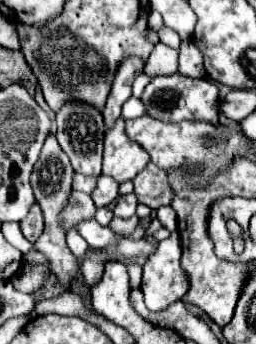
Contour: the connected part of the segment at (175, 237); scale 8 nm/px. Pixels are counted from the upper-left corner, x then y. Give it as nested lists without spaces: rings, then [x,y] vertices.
[[[173,231],[159,243],[157,251],[147,257],[143,265],[143,295],[145,305],[175,303],[187,293],[187,275],[179,265],[181,243],[179,233]]]

